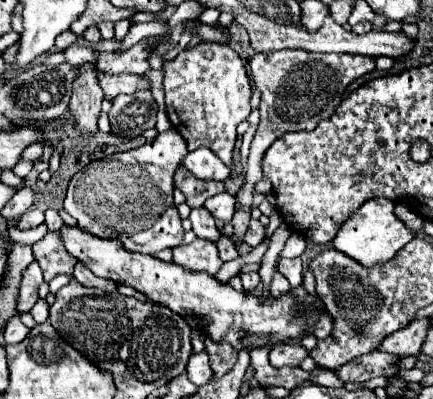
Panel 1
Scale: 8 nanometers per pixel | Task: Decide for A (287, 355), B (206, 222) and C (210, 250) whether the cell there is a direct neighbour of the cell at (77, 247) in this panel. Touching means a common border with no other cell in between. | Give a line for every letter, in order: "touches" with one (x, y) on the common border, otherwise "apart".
A: touches (279, 343)
B: apart
C: touches (190, 271)

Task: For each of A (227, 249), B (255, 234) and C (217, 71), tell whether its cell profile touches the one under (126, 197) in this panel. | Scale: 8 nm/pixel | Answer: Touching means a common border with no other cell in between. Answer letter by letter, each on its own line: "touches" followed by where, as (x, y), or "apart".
A: apart
B: apart
C: touches (182, 138)

